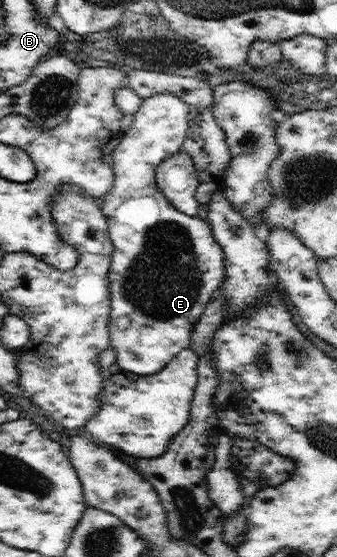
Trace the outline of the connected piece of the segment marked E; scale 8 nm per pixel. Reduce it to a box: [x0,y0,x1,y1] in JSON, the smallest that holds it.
[101,92,227,376]

